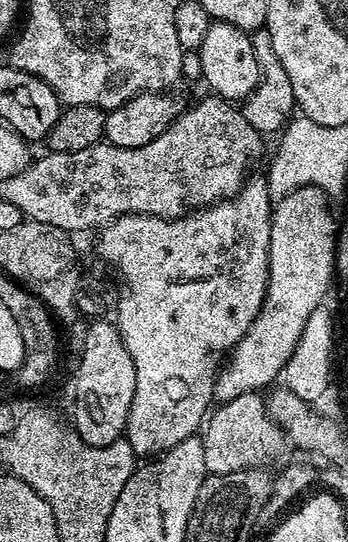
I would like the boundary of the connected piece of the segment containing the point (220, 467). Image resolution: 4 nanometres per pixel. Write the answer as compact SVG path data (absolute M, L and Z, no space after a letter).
M254 391L234 397L229 403L219 404L207 416L202 427L202 438L206 449L206 469L210 475L272 465L268 463L274 462L283 453L284 445L286 447L283 427L272 419L265 396Z

